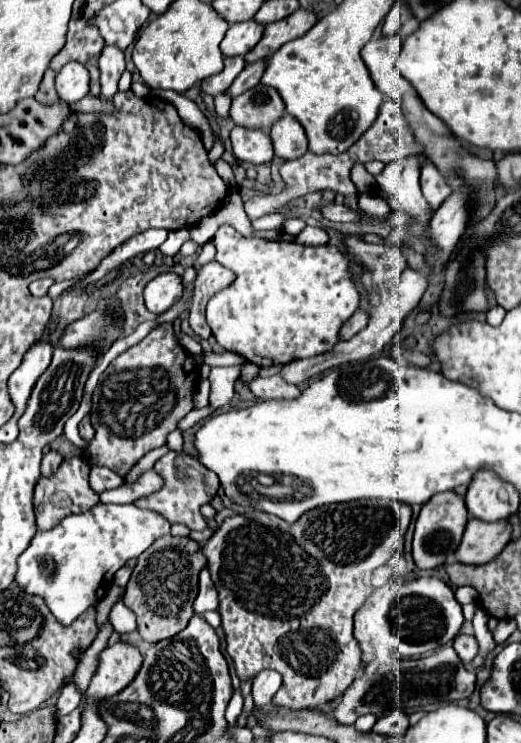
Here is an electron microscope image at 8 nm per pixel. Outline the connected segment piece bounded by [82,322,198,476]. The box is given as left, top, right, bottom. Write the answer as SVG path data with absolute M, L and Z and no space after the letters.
M158 324L144 340L116 356L102 372L90 410L96 434L82 450L82 458L90 468L106 466L112 472L126 476L136 460L152 448L166 444L166 436L192 410L196 384L198 366L194 366L192 356L178 346L172 324Z

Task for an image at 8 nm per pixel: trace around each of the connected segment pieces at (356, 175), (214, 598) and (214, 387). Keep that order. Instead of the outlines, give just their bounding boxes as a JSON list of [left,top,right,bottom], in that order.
[[352,162,376,192],[194,568,218,614],[208,366,240,410]]

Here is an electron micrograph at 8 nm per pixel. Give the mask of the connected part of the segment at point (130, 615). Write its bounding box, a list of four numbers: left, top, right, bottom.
[110,596,136,634]

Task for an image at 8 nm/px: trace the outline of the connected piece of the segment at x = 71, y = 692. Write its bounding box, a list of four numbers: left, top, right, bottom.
[56,686,82,716]

